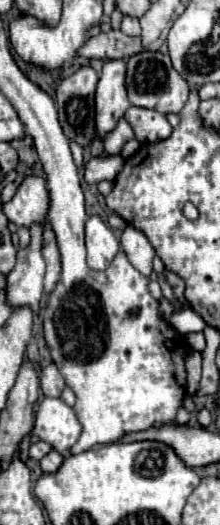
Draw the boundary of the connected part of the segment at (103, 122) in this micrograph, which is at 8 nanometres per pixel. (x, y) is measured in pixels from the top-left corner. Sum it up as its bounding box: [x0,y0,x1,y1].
[96,59,130,139]

